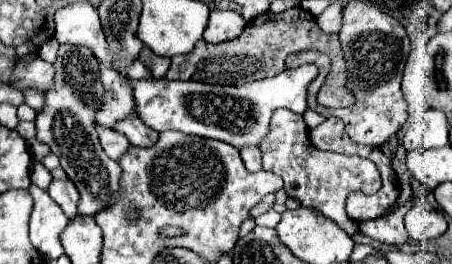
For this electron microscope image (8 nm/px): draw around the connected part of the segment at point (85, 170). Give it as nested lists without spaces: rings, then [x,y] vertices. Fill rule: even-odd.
[[[60,45],[58,61],[54,63],[54,67],[54,91],[46,95],[44,111],[36,117],[36,139],[48,145],[52,153],[60,155],[60,167],[66,171],[68,179],[74,181],[80,193],[78,213],[92,217],[96,215],[96,211],[108,207],[108,203],[112,203],[118,197],[120,187],[120,165],[114,159],[108,159],[108,155],[104,155],[94,125],[96,107],[104,91],[96,79],[98,63],[92,51],[88,51],[86,47]]]

